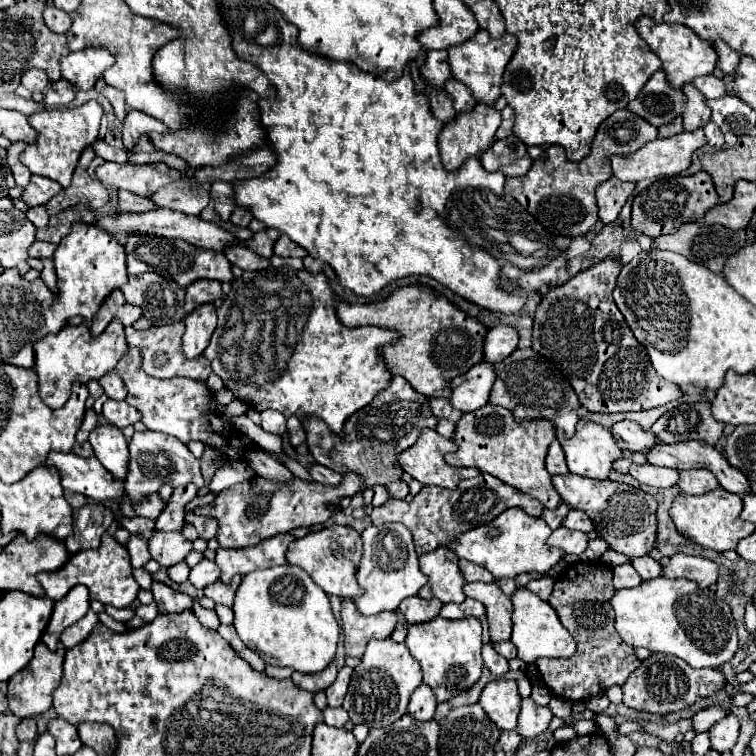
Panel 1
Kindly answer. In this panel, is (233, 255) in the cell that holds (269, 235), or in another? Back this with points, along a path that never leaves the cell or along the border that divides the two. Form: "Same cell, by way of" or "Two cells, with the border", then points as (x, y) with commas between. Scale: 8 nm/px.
Two cells, with the border (243, 243), (246, 247), (248, 247), (248, 249), (252, 249), (252, 251), (255, 251), (258, 255), (264, 256), (266, 259), (270, 258)

